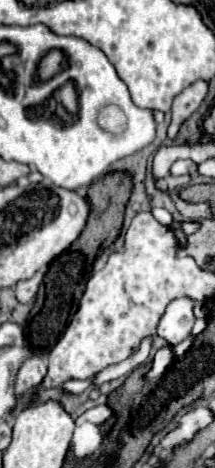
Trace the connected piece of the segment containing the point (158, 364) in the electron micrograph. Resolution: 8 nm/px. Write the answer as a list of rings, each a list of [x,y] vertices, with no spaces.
[[[164,347],[164,349],[158,349],[156,351],[156,355],[154,355],[154,359],[152,359],[152,365],[150,365],[150,369],[148,369],[148,373],[146,373],[146,379],[144,379],[144,383],[150,383],[156,375],[160,375],[160,373],[164,373],[164,369],[172,363],[172,349],[170,347]]]

